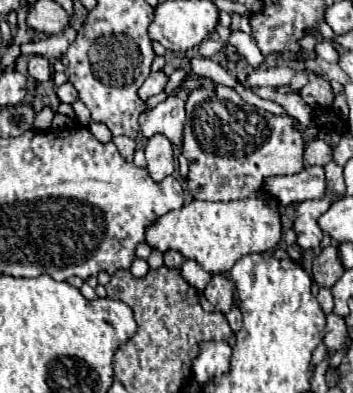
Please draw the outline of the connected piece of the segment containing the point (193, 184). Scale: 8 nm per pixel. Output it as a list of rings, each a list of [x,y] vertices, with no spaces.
[[[219,85],[215,91],[197,89],[189,93],[189,101],[185,103],[187,121],[185,121],[185,135],[183,135],[183,155],[189,161],[189,177],[187,189],[195,199],[201,201],[233,201],[245,197],[265,199],[267,203],[279,207],[281,213],[289,209],[289,205],[281,205],[275,197],[265,193],[265,179],[275,175],[293,175],[303,171],[305,167],[305,145],[307,135],[295,127],[295,119],[289,115],[273,115],[269,111],[257,109],[245,103],[235,89]]]

